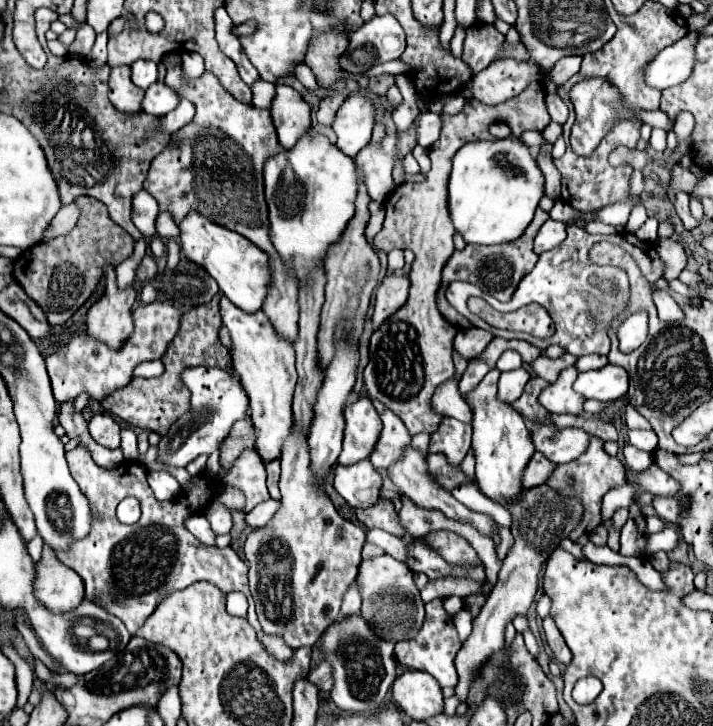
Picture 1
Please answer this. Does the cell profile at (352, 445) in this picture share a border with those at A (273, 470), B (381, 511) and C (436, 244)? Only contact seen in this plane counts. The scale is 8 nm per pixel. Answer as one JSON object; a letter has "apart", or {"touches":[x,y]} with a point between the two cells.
{"A":"apart","B":"apart","C":{"touches":[368,396]}}

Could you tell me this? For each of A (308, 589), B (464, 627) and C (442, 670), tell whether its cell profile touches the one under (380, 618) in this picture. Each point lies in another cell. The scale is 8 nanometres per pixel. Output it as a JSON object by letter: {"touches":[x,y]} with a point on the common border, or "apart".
{"A":{"touches":[358,569]},"B":"apart","C":{"touches":[419,627]}}

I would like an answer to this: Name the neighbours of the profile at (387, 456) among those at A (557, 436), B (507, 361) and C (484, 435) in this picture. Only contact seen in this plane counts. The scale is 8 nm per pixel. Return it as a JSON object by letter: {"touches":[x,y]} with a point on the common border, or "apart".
{"A":"apart","B":"apart","C":"apart"}

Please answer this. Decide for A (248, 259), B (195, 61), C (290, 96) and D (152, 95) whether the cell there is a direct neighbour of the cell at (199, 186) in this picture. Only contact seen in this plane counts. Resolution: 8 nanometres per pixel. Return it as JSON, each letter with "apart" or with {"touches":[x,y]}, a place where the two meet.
{"A":{"touches":[239,234]},"B":{"touches":[185,78]},"C":{"touches":[275,129]},"D":{"touches":[171,88]}}

